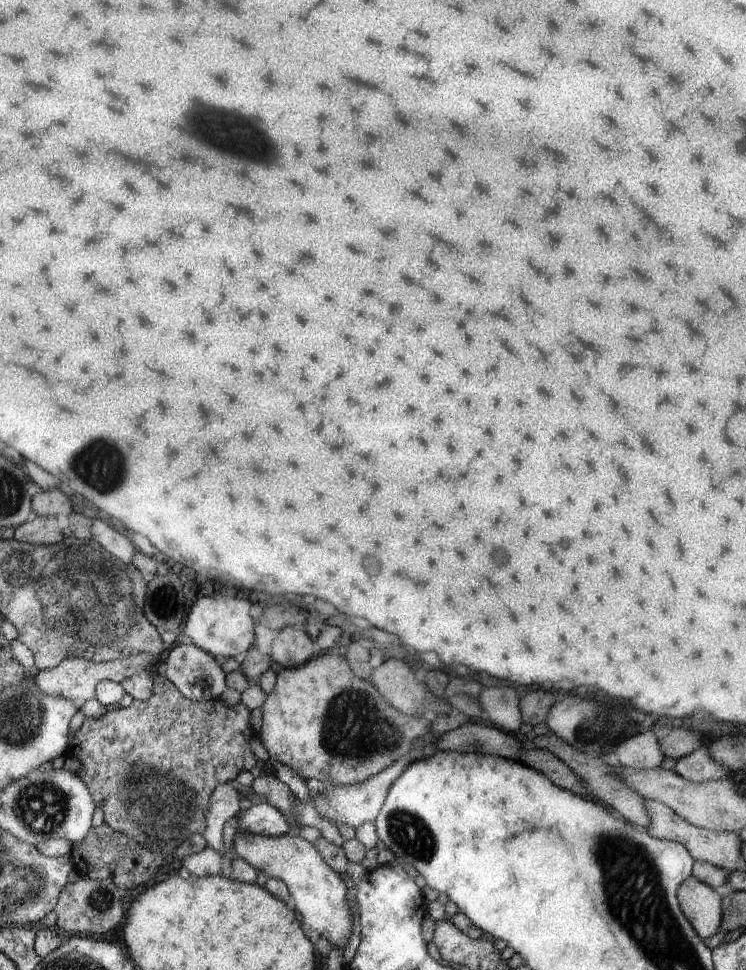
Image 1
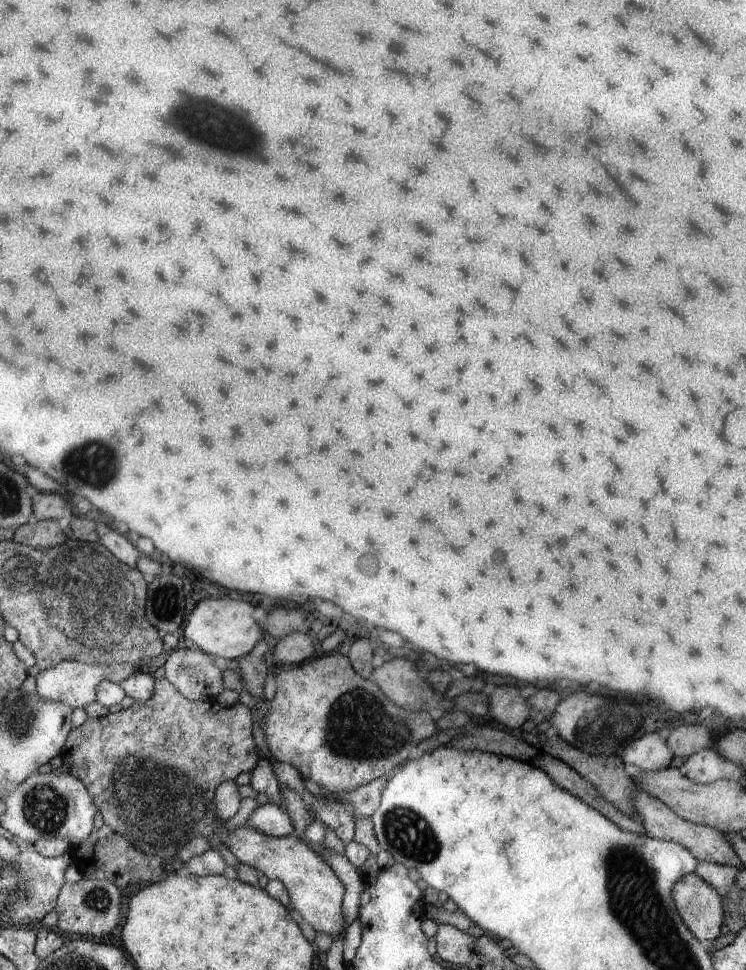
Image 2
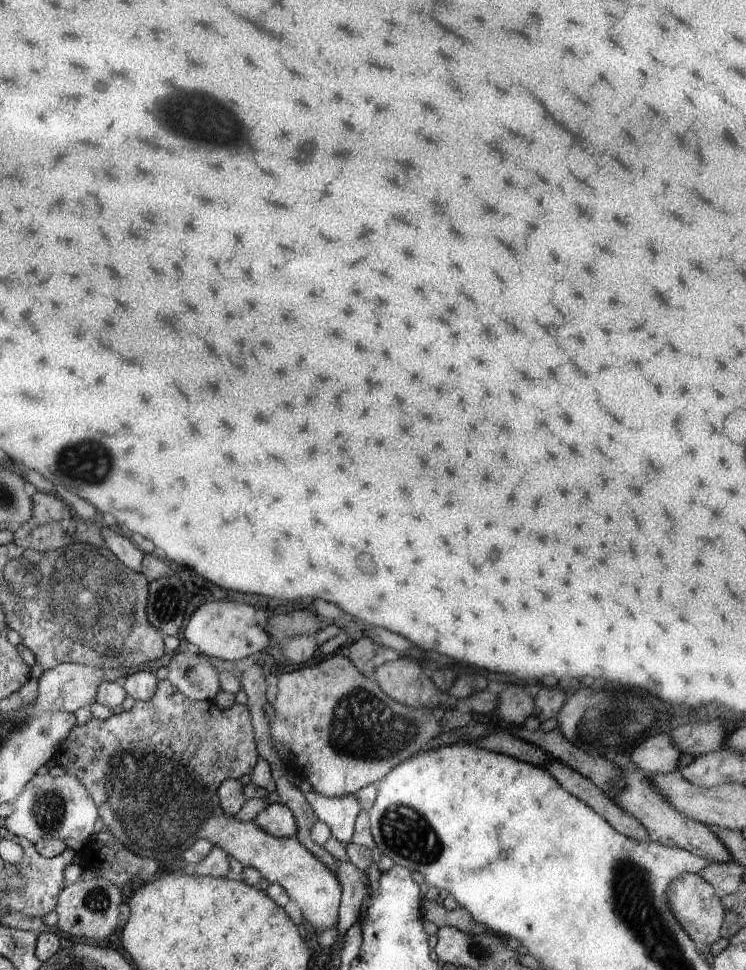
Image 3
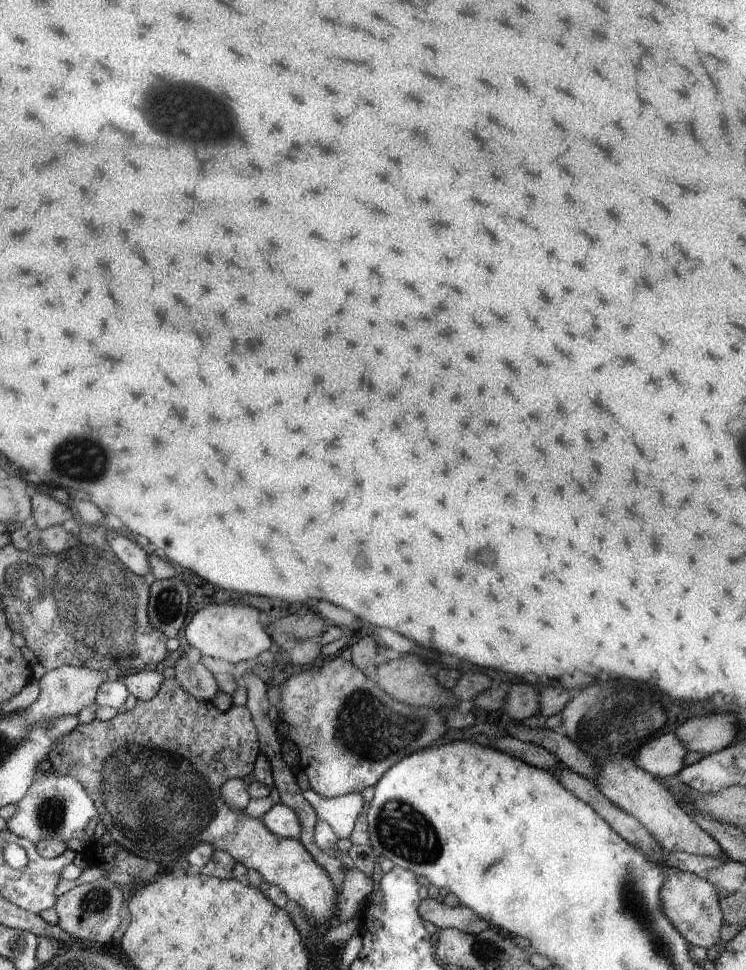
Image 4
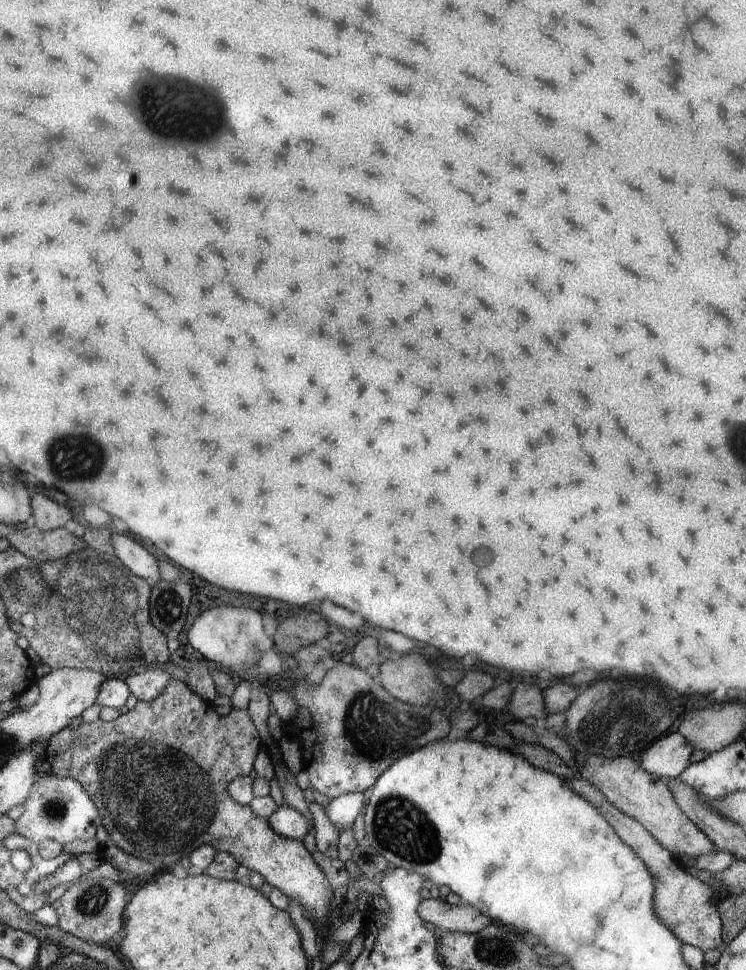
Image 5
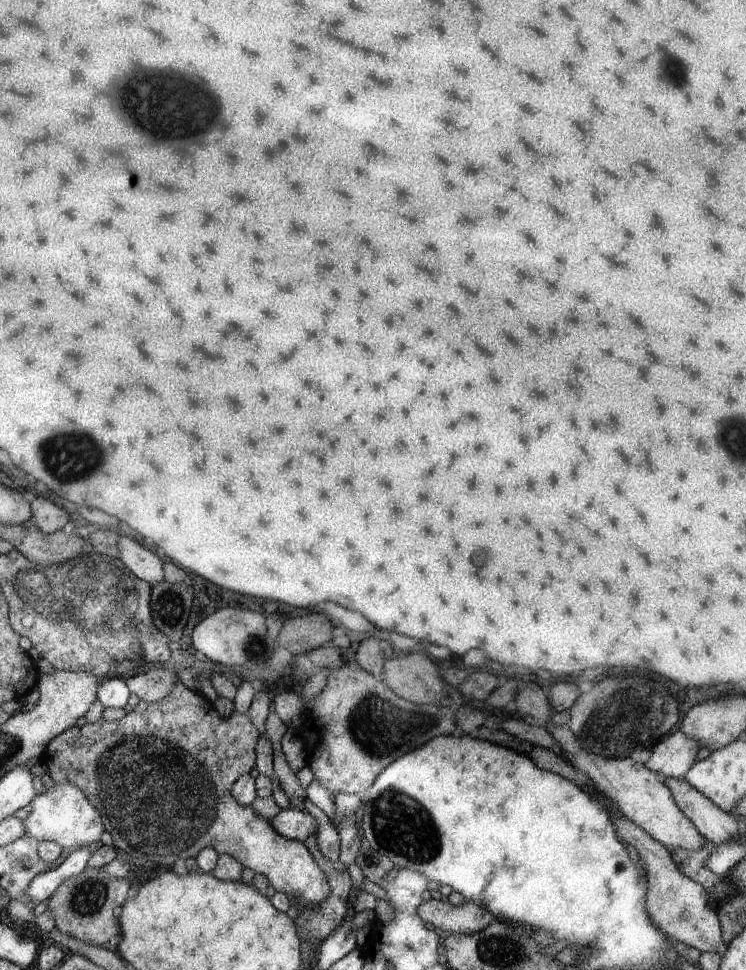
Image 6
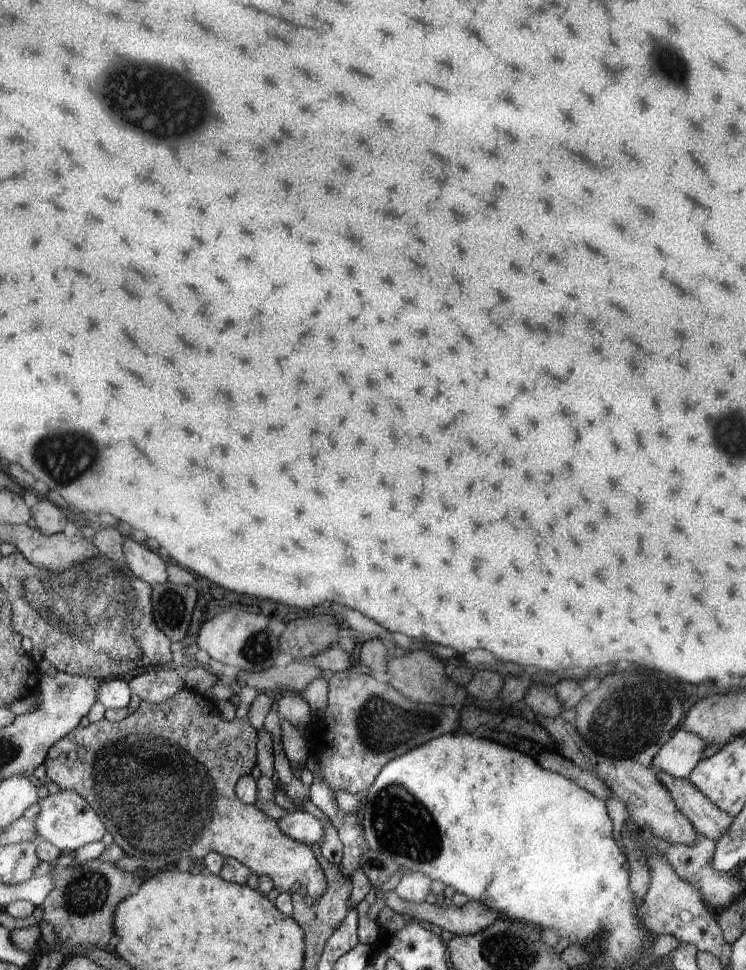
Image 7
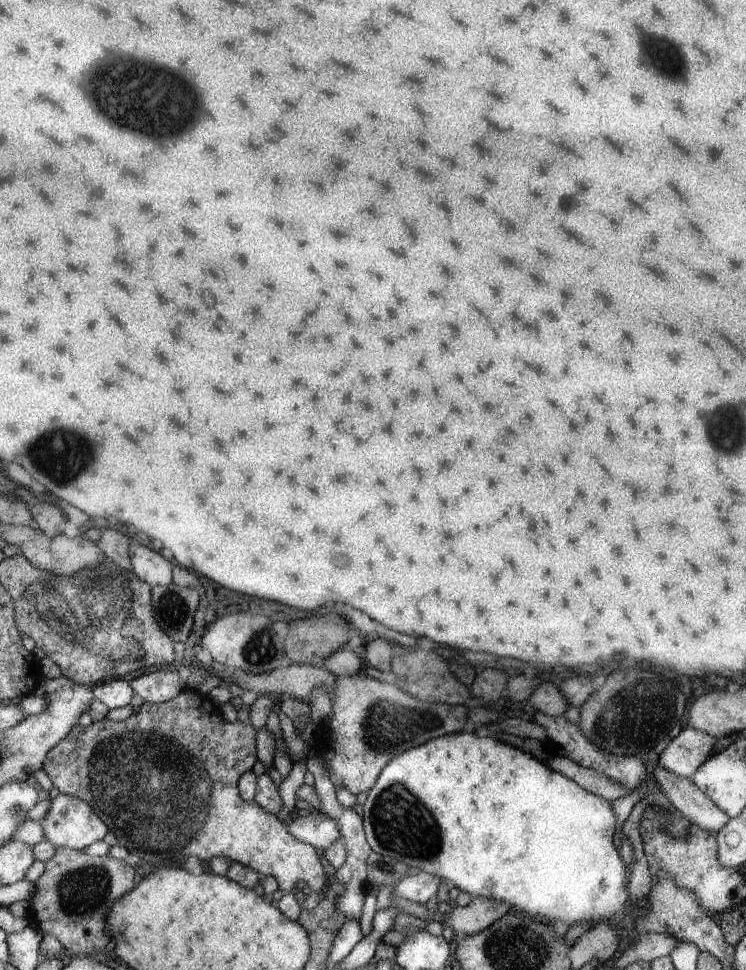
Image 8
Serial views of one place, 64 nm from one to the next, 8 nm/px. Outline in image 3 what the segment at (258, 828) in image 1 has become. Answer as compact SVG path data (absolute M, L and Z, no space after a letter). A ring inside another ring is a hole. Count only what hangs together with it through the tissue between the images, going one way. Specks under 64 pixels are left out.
M267 804L253 820L261 830L275 838L291 838L297 834L293 814L283 804Z

